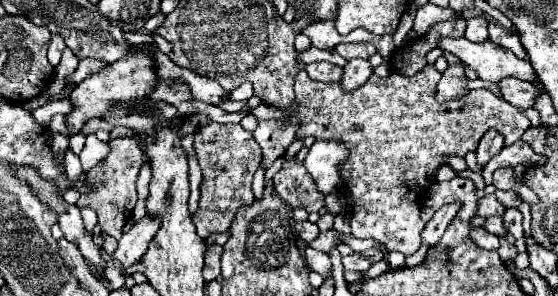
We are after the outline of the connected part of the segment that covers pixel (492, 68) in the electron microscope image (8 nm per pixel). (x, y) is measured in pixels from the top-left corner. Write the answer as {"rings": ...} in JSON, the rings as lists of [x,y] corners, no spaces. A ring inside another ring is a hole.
{"rings":[[[440,38],[438,48],[456,54],[464,64],[478,72],[480,80],[498,82],[506,76],[516,76],[522,80],[532,82],[536,78],[528,60],[520,60],[514,52],[486,42],[470,42],[468,38]]]}

